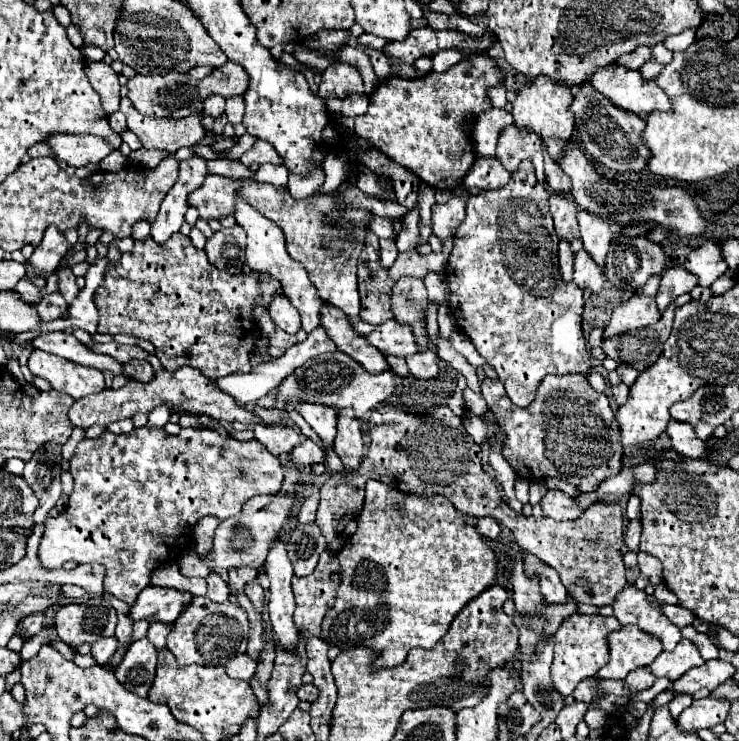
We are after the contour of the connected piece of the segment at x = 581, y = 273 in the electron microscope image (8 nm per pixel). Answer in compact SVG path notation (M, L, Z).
M580 250L576 254L576 262L574 262L574 276L572 282L578 288L590 288L592 292L598 292L602 288L602 284L606 282L602 270L594 264L594 260L590 258L590 254L586 250Z

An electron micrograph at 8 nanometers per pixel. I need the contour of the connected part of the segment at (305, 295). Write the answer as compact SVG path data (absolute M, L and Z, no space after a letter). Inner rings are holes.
M236 200L236 216L234 218L236 218L236 222L248 234L248 242L246 242L246 264L252 270L256 270L256 272L270 274L272 278L276 278L282 284L282 292L286 294L286 298L290 300L290 304L300 312L302 330L304 332L312 332L316 326L320 326L320 310L322 310L324 302L318 296L318 292L312 286L312 282L308 280L308 272L304 270L304 266L298 264L296 260L292 260L290 254L286 252L282 230L272 220L268 220L266 216L262 216L258 210L250 208L242 200Z

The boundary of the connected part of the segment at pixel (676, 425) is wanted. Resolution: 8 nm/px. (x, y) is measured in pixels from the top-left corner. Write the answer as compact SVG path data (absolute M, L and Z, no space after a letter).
M670 420L666 432L668 432L670 440L672 440L672 448L680 456L688 456L688 458L706 456L706 442L702 442L702 440L698 440L694 436L694 428L690 428L690 424L678 422L678 420Z

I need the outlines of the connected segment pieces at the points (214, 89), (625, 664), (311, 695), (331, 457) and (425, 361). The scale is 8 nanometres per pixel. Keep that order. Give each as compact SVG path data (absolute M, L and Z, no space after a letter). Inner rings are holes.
M228 60L224 66L214 68L210 76L200 80L196 90L202 100L212 94L218 94L224 98L242 96L242 92L246 90L246 72L242 72L240 64L234 64Z
M622 626L608 636L610 660L598 670L600 678L624 680L632 670L648 666L662 652L662 644L656 636L648 636L640 628Z
M302 684L302 686L296 690L296 696L298 696L300 700L312 702L312 700L316 700L316 696L318 696L318 688L316 688L314 684Z
M330 448L330 450L328 450L327 456L328 458L326 459L326 461L328 462L331 474L340 474L342 477L344 477L344 465L338 455L333 450L333 448Z
M418 352L414 356L406 358L408 370L414 378L436 378L438 376L438 356L436 352Z

